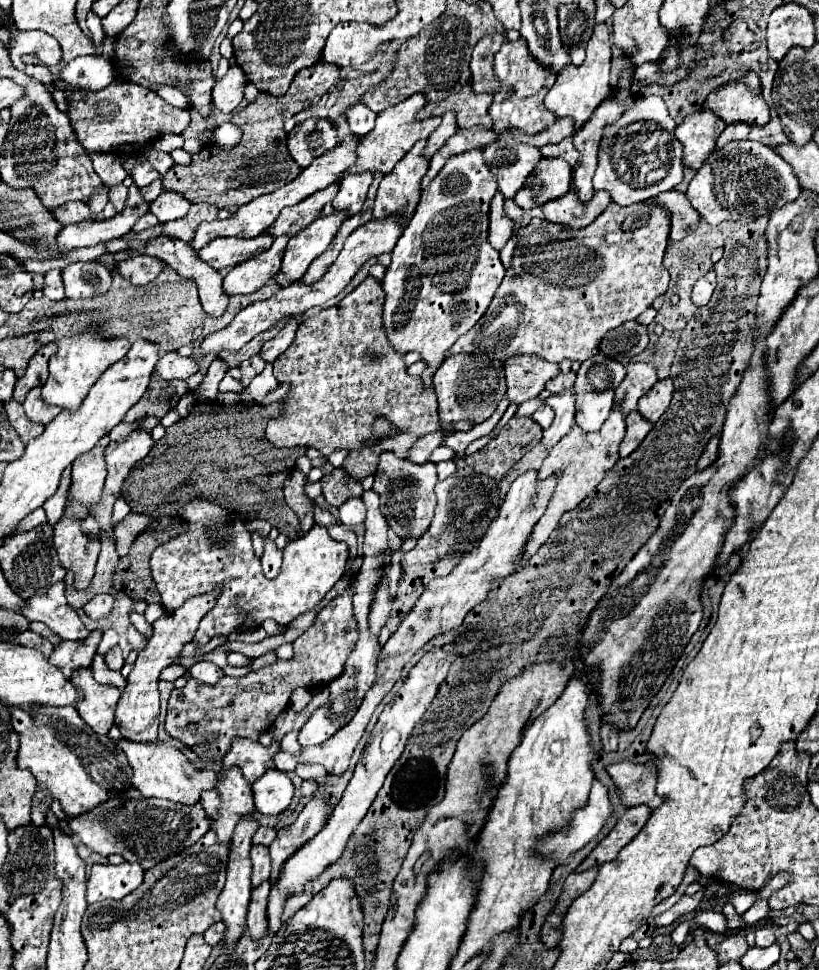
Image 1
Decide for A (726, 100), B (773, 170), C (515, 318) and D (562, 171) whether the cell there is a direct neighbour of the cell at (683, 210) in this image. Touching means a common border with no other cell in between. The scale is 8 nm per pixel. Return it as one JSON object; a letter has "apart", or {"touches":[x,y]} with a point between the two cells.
{"A":"apart","B":{"touches":[691,205]},"C":{"touches":[668,215]},"D":"apart"}

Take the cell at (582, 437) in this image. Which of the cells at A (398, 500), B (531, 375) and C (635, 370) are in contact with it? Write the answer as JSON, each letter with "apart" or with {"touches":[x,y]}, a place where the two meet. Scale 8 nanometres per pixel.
{"A":"apart","B":"apart","C":{"touches":[621,408]}}

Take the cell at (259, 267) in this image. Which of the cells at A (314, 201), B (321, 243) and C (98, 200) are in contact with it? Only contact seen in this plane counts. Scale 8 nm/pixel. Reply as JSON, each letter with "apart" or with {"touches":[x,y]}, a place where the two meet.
{"A":{"touches":[282,234]},"B":{"touches":[283,254]},"C":"apart"}

